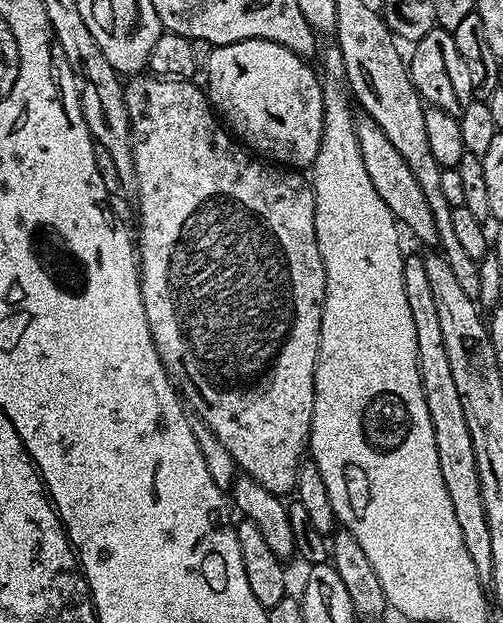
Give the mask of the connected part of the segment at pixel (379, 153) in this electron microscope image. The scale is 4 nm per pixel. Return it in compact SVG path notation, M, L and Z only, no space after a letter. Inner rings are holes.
M363 115L355 119L356 142L360 142L360 156L364 158L364 170L368 170L368 178L372 178L372 186L376 186L376 194L384 198L384 206L394 215L395 220L403 229L406 228L422 244L437 245L436 220L432 218L432 209L424 198L424 190L420 190L420 182L408 170L408 162L400 155L400 150L388 142L388 137L372 117Z

